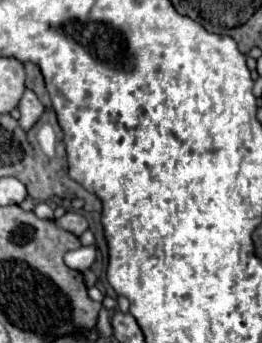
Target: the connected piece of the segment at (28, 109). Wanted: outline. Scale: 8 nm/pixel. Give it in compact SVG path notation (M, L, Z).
M25 91L25 95L23 95L23 99L21 99L21 103L19 103L19 111L21 111L21 119L19 119L19 123L21 123L21 127L23 129L29 129L29 127L33 127L35 123L37 123L37 119L41 117L41 113L43 113L43 103L37 99L37 95L33 93L33 91Z

